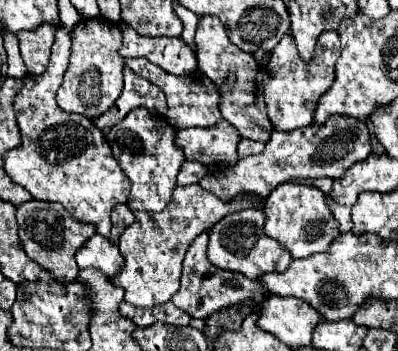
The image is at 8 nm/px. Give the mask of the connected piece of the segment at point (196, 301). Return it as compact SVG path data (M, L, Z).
M203 231L203 235L199 235L195 239L195 243L191 243L191 247L187 249L187 255L183 259L183 275L181 275L181 289L175 293L175 297L171 299L179 309L183 309L185 313L189 313L191 317L209 317L213 315L217 309L227 307L227 305L235 305L241 301L253 301L255 305L261 305L271 293L267 291L267 287L263 287L263 283L259 279L247 279L245 275L239 275L235 271L223 271L219 267L215 267L209 259L207 259L207 231Z

